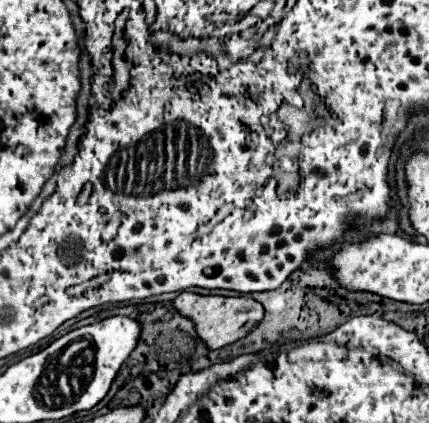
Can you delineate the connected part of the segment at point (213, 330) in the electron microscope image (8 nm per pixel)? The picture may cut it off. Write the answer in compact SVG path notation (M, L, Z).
M182 292L174 298L172 304L178 314L186 316L188 320L192 320L192 324L196 324L196 334L206 344L208 350L218 350L222 346L234 344L236 340L244 338L248 332L254 330L254 326L264 316L262 304L244 296L224 298L224 296L200 296L194 292Z

